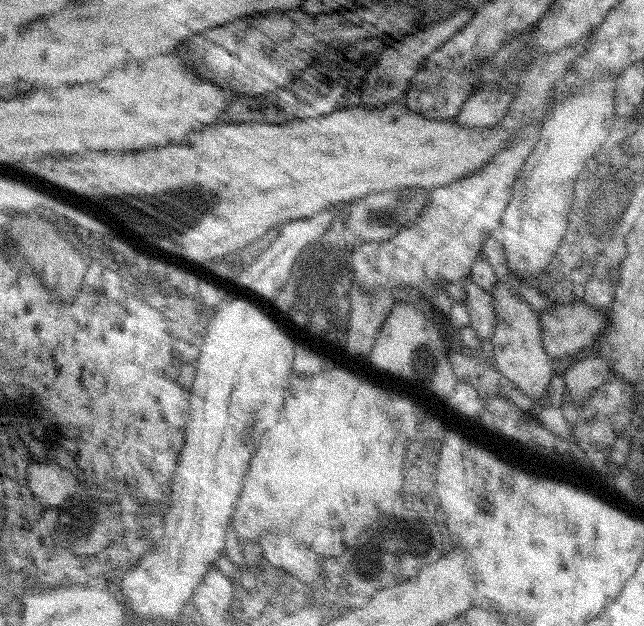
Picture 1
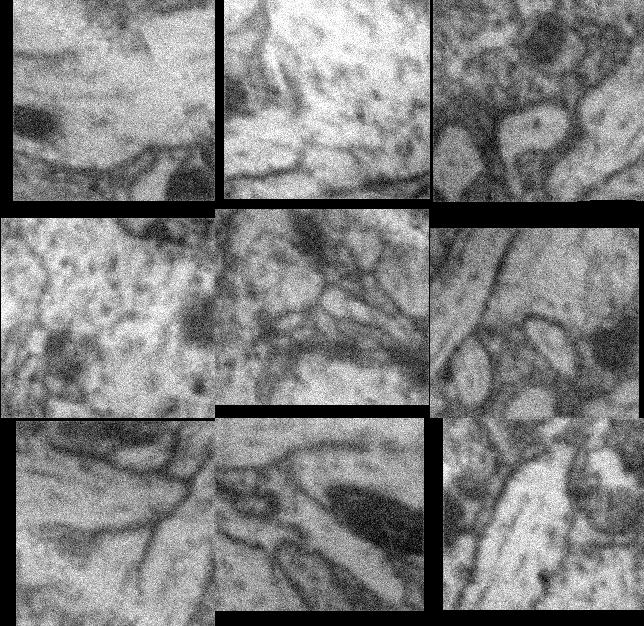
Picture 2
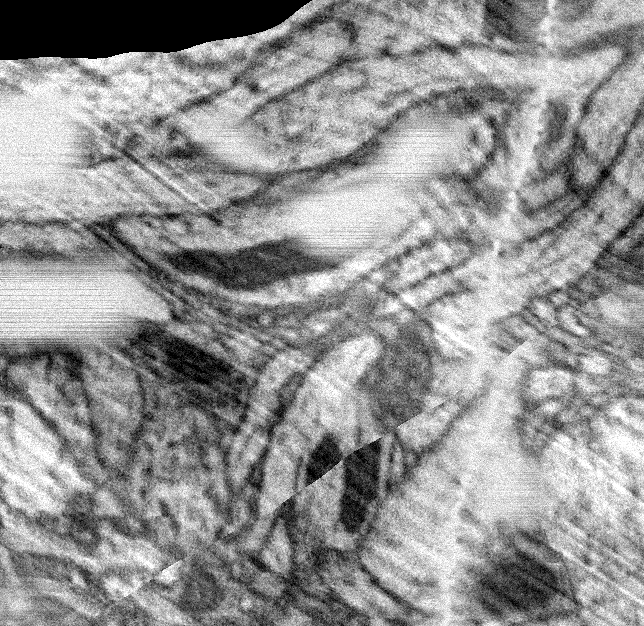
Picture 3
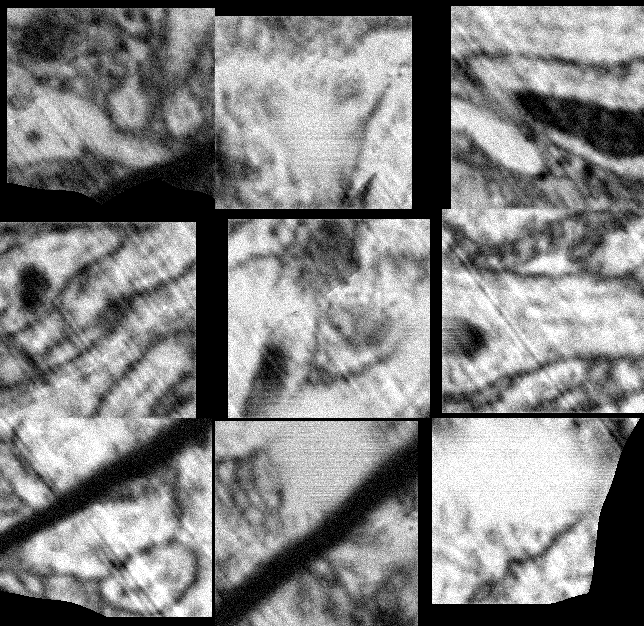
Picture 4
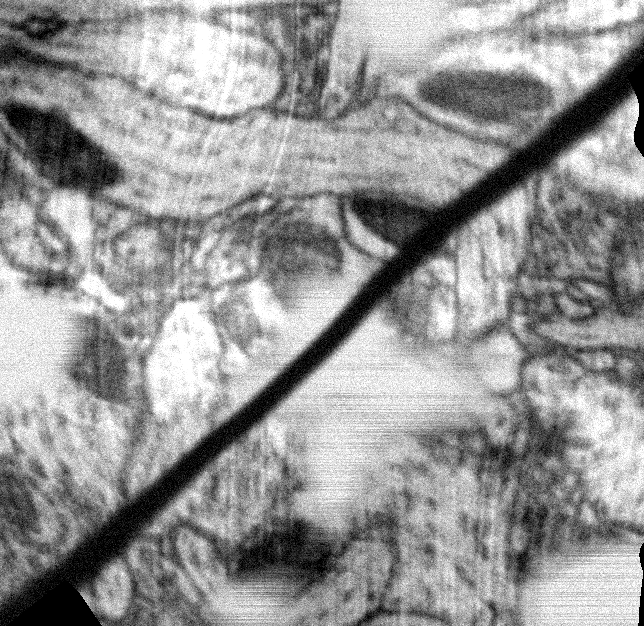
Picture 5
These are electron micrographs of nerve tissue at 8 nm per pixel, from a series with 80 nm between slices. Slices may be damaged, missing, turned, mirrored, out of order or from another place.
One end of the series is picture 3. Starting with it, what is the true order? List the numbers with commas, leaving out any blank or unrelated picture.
3, 4, 1, 2, 5

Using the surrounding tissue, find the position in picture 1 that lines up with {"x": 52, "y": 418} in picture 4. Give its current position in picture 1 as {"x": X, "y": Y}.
{"x": 278, "y": 456}

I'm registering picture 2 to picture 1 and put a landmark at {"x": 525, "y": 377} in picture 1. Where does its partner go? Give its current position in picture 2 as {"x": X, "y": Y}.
{"x": 404, "y": 293}

